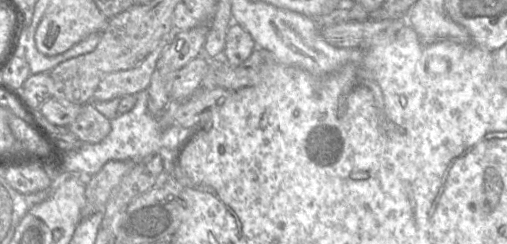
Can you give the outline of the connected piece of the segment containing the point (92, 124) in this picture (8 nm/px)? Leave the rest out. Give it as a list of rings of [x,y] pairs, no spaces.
[[[93,101],[81,106],[77,118],[67,126],[82,143],[98,143],[111,131],[111,121],[94,106]]]

